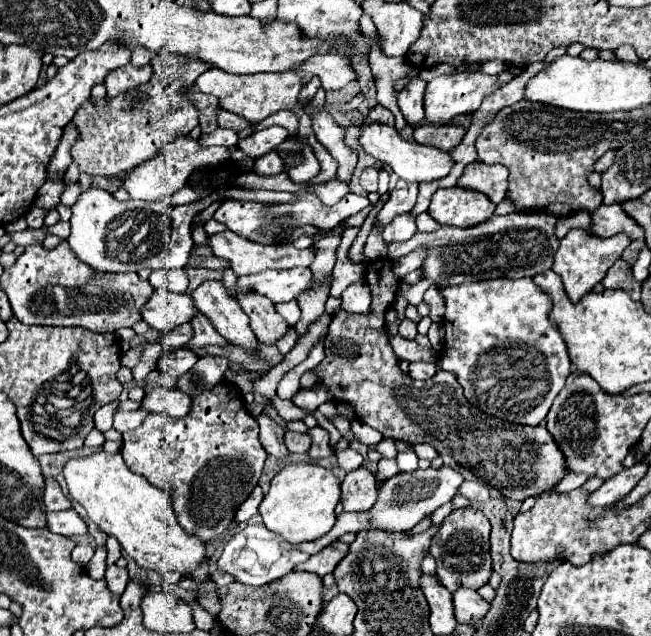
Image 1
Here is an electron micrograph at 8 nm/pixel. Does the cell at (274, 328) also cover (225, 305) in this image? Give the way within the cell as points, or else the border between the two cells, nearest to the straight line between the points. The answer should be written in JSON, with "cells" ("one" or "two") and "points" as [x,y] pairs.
{"cells":"two","points":[[237,299],[242,310],[248,315],[250,328],[256,335],[259,343]]}

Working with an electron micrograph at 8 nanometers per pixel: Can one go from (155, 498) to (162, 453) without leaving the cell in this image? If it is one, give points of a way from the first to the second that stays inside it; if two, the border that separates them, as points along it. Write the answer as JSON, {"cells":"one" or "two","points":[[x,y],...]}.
{"cells":"two","points":[[120,453],[126,466],[132,472],[143,476],[152,486],[157,486],[168,493],[182,528],[207,543]]}

